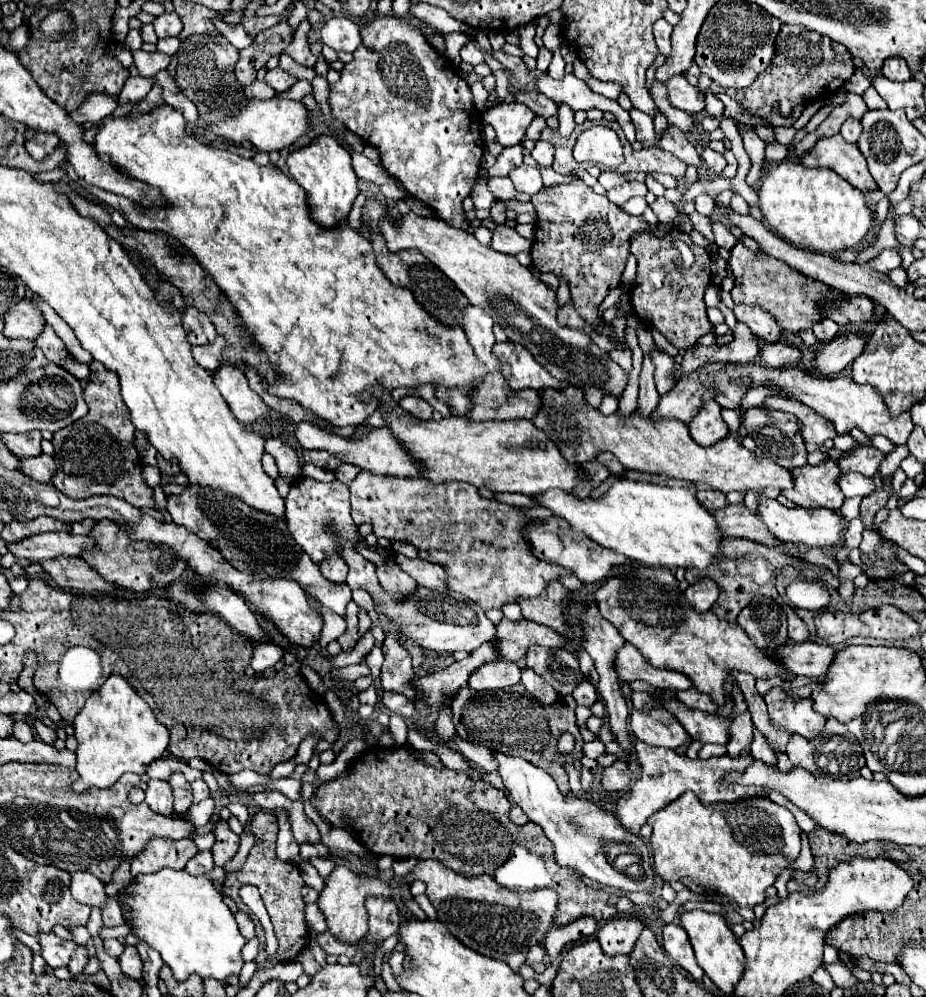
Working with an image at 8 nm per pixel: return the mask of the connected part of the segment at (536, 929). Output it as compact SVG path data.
M432 859L418 861L410 873L404 877L394 877L392 885L412 885L414 881L422 881L426 885L426 897L434 905L438 919L454 937L458 937L458 941L486 957L508 963L514 973L518 973L526 963L528 949L542 943L556 913L556 893L552 889L512 893L496 885L496 881L492 881L488 875L464 877L446 871L440 861Z

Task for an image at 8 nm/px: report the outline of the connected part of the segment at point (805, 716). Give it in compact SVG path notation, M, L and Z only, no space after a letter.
M774 687L764 699L774 729L784 729L790 735L802 735L812 741L826 725L826 719L812 709L810 697L792 697L792 693L788 695L780 687Z

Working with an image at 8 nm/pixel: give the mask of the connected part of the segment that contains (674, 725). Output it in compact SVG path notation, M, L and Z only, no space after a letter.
M654 707L644 711L634 709L630 715L630 727L636 739L654 747L676 749L690 741L684 727L664 707Z

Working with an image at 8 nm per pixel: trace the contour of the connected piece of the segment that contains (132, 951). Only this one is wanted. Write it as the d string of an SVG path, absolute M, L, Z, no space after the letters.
M126 945L124 953L118 957L118 965L120 965L120 969L122 969L124 975L140 981L140 977L142 977L142 959L140 959L136 947Z

